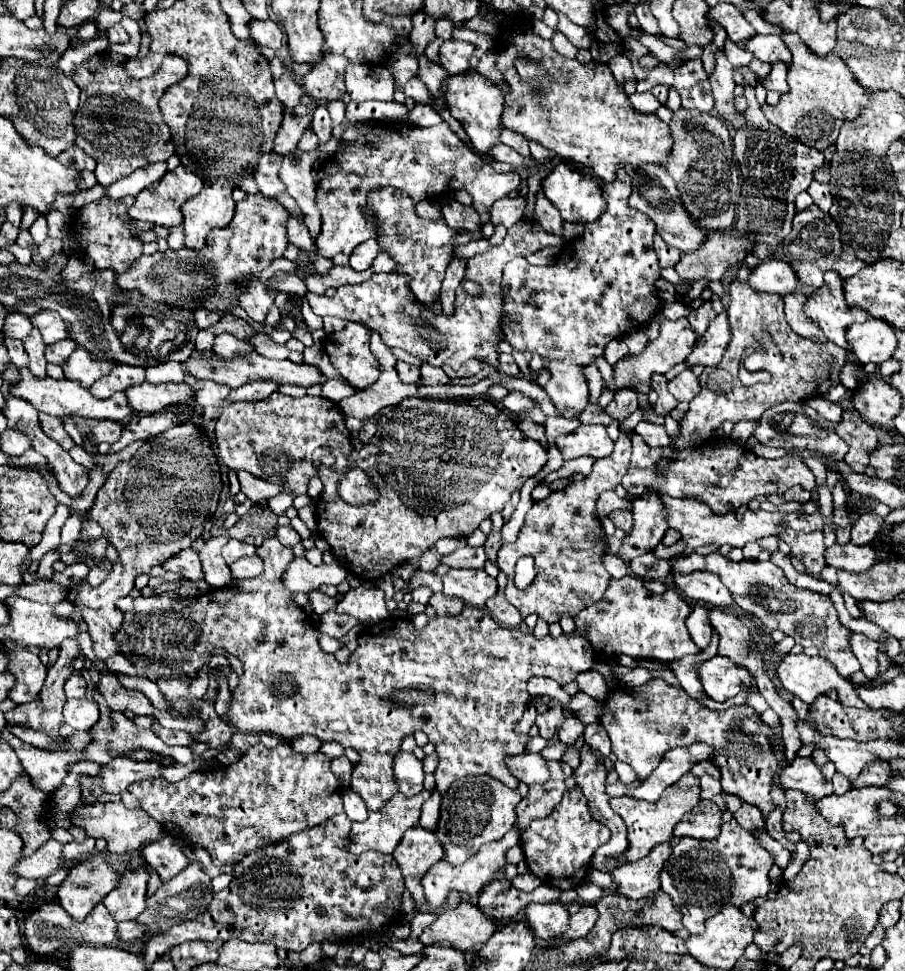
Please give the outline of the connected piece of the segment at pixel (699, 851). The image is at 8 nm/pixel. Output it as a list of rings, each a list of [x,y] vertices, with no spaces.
[[[736,820],[722,824],[722,832],[714,840],[696,840],[680,838],[672,848],[672,856],[660,872],[662,890],[666,894],[714,894],[716,904],[711,907],[681,905],[678,907],[683,915],[682,923],[691,934],[705,931],[705,921],[718,913],[718,910],[734,898],[734,906],[744,906],[746,902],[766,896],[770,892],[768,870],[774,864],[774,858],[756,842],[756,838],[738,826]]]

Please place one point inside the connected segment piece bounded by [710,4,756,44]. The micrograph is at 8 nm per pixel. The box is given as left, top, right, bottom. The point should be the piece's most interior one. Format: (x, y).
(728, 16)

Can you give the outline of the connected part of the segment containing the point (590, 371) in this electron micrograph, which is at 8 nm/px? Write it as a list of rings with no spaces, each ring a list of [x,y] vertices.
[[[591,364],[584,369],[584,375],[588,380],[590,398],[589,401],[593,405],[598,405],[598,398],[603,391],[604,380],[595,364]]]

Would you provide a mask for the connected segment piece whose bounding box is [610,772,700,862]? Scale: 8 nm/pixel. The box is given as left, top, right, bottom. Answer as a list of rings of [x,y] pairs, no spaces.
[[[690,772],[684,774],[672,786],[668,786],[668,790],[664,790],[660,800],[656,800],[656,802],[640,802],[634,798],[628,798],[628,796],[612,798],[610,806],[624,820],[624,824],[628,828],[628,838],[630,838],[628,854],[624,854],[624,858],[620,858],[620,860],[624,860],[624,862],[640,860],[640,858],[648,856],[654,846],[674,842],[674,826],[682,820],[684,814],[692,812],[692,808],[698,802],[700,802],[700,784],[698,784],[698,778],[694,778]]]

